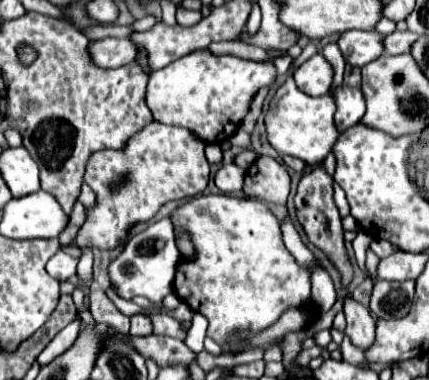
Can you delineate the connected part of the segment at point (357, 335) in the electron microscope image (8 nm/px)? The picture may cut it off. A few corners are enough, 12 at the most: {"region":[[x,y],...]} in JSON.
{"region":[[345,299],[345,335],[367,351],[375,341],[375,319],[369,309]]}

